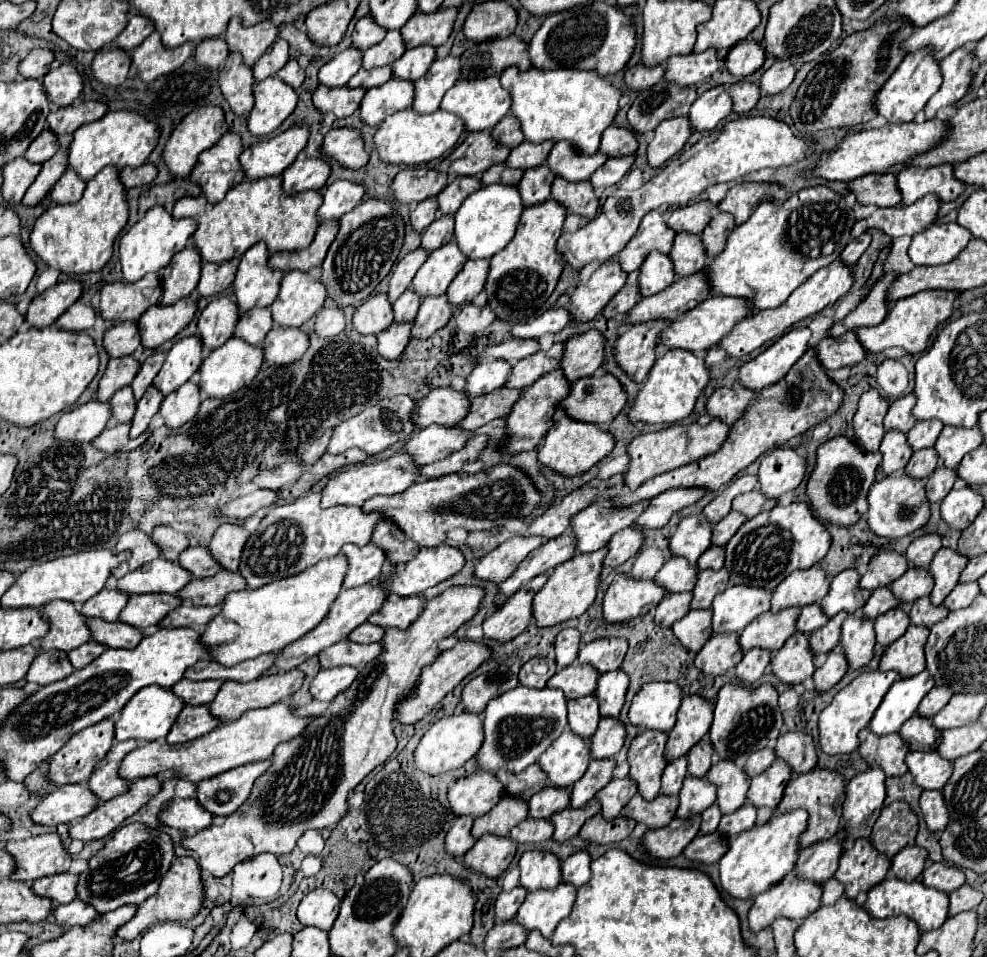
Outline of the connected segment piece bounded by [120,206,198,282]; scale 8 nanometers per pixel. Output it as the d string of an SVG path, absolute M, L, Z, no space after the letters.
M154 206L150 208L144 218L140 218L122 238L120 238L120 262L122 262L122 272L126 282L136 282L148 272L158 272L166 268L170 258L180 252L188 242L190 236L194 234L194 228L198 226L196 220L182 218L174 220L174 216L164 208L164 206Z

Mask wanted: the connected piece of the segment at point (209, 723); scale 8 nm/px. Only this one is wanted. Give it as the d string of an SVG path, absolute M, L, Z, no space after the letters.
M184 706L178 714L178 720L174 722L174 728L170 728L166 742L168 744L180 744L190 742L194 738L200 738L220 726L218 720L214 720L208 712L208 706Z

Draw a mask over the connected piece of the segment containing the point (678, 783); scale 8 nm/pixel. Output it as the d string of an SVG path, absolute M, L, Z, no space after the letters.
M686 756L668 762L664 774L662 774L662 792L664 794L678 794L682 788L682 782L686 778L686 768L688 768L688 760Z

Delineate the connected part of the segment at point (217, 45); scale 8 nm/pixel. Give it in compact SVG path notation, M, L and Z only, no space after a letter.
M222 36L218 38L210 38L210 40L202 40L198 46L196 46L196 52L194 52L194 58L208 66L208 68L218 68L224 64L224 60L228 58L230 50L228 50L228 44Z

